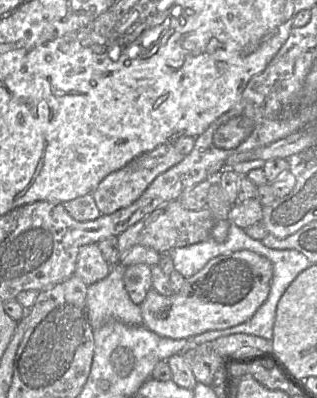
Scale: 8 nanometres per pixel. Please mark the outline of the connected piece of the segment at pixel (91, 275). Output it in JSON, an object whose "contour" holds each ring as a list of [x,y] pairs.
{"contour":[[[97,243],[87,244],[79,249],[74,275],[88,287],[104,278],[111,271]]]}

